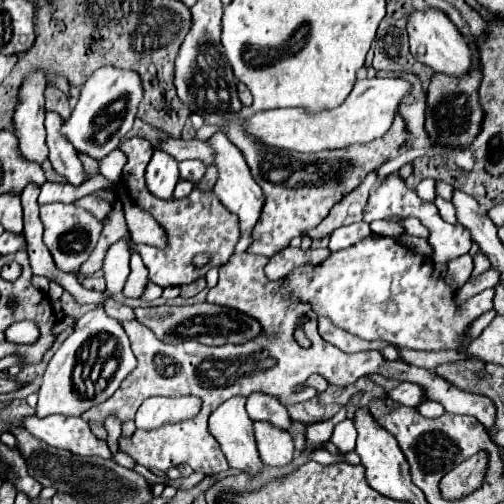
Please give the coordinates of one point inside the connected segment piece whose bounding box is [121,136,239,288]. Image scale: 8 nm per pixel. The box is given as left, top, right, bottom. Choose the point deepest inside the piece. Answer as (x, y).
(199, 224)

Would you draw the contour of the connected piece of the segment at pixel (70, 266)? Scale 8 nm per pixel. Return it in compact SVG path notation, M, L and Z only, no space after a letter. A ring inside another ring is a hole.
M43 204L41 206L41 222L45 228L43 240L49 248L49 252L55 258L55 264L65 270L77 274L79 266L89 258L91 250L95 248L101 232L101 222L95 220L87 210L75 206L75 204Z

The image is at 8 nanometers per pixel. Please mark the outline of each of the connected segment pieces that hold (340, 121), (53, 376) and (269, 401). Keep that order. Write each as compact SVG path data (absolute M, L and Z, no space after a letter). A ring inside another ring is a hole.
M363 78L357 80L351 94L337 108L307 112L303 108L283 108L259 112L247 118L243 124L249 134L253 134L259 142L295 150L295 152L321 152L321 150L337 150L353 144L365 144L375 138L381 138L389 128L395 116L399 114L399 106L403 98L411 94L413 84L403 78Z
M103 306L93 308L85 316L81 316L75 324L73 334L59 346L55 356L51 358L43 384L39 390L39 402L35 414L45 418L51 414L83 414L89 408L105 402L119 388L121 380L133 372L137 366L137 358L133 356L129 338L121 322L109 318Z
M253 392L253 396L247 398L247 414L251 416L251 420L275 420L275 424L285 430L289 430L291 426L291 418L285 406L275 396L265 396L265 392Z

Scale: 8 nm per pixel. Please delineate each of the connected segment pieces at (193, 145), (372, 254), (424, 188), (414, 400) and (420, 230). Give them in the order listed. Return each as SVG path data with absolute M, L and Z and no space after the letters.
M165 138L159 140L159 150L165 150L167 154L175 156L179 162L187 160L187 158L197 158L201 162L205 162L207 166L213 162L213 152L207 146L207 142L201 140L175 140L175 138Z
M371 232L353 246L345 250L331 252L319 264L301 264L281 278L279 296L289 302L307 302L315 316L325 316L339 328L353 332L365 340L387 340L401 348L415 350L453 350L465 336L465 328L483 312L493 308L495 288L483 290L481 294L467 300L463 306L455 306L455 292L445 284L445 280L435 280L431 276L433 264L419 254L409 252L393 236L381 236Z
M429 178L421 180L415 190L417 190L417 194L419 194L423 200L429 200L429 202L435 200L435 180L429 180Z
M401 382L397 388L393 388L389 392L389 396L405 406L419 406L421 404L421 388L417 388L417 384L413 382Z
M403 218L403 220L399 220L399 224L401 224L403 230L405 230L407 234L411 234L411 236L429 236L427 228L425 228L417 218Z

